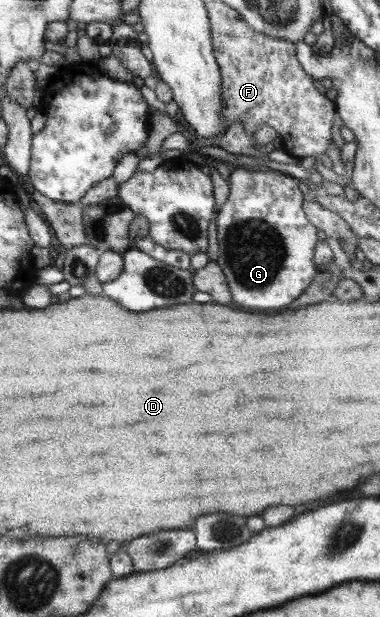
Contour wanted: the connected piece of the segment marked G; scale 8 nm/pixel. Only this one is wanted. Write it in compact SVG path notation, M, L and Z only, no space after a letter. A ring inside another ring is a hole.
M228 161L230 168L229 181L230 181L230 194L223 203L221 210L219 211L219 217L217 217L217 237L219 245L219 257L216 260L217 265L221 267L223 273L227 275L227 283L229 283L229 289L231 289L232 298L237 305L243 305L243 307L251 307L251 309L263 309L263 311L277 311L281 307L287 307L291 301L297 300L299 296L307 291L314 280L316 279L317 267L313 263L313 253L315 253L315 243L317 243L317 229L310 222L310 219L305 217L303 211L303 193L299 191L295 179L287 177L287 175L281 175L281 172L277 171L262 171L262 170L248 170L243 166L232 165Z

